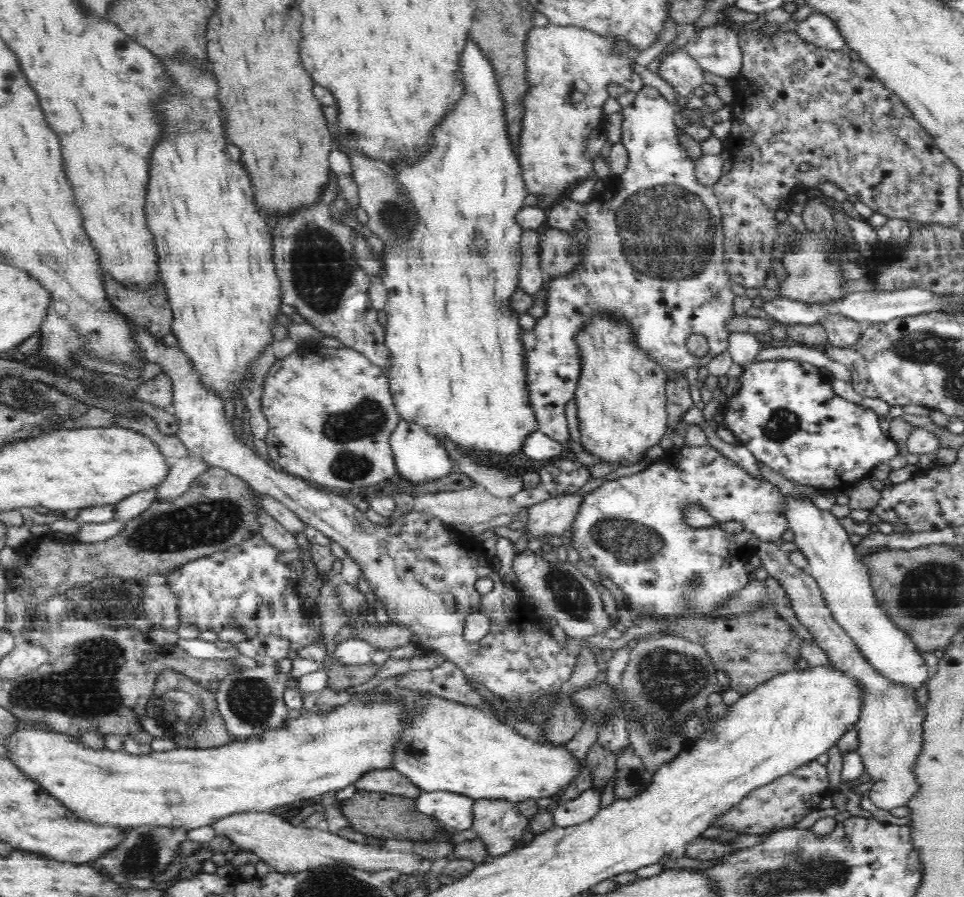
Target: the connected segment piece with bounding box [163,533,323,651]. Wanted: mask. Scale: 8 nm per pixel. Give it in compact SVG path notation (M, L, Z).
M261 533L248 541L233 546L222 552L211 554L196 560L189 560L183 565L168 571L163 577L165 583L178 597L179 621L197 626L200 631L212 630L219 633L223 628L232 626L254 638L258 635L272 635L288 638L290 649L299 650L316 643L322 636L322 619L319 612L307 612L298 595L298 578L304 572L304 563L295 561L291 564L278 561L281 552L268 543Z

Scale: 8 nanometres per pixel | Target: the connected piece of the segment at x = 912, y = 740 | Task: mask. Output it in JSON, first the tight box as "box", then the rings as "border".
{"box":[754,542,926,811],"border":[[[758,542],[754,548],[754,552],[757,552],[761,558],[762,568],[768,572],[769,576],[777,578],[781,586],[785,588],[796,618],[813,634],[816,644],[828,655],[831,664],[837,666],[838,670],[853,675],[861,682],[861,686],[864,686],[864,708],[862,708],[860,720],[856,722],[854,728],[859,738],[858,748],[855,752],[861,756],[866,776],[869,776],[869,780],[874,782],[868,791],[868,798],[876,807],[885,811],[906,806],[918,794],[918,781],[915,780],[914,776],[914,762],[922,750],[922,728],[924,718],[926,718],[926,709],[918,705],[915,690],[886,680],[882,673],[866,661],[866,658],[860,653],[860,649],[854,644],[852,637],[834,620],[817,580],[810,576],[807,570],[800,569],[789,561],[789,553],[784,553],[780,549],[780,542]]]}

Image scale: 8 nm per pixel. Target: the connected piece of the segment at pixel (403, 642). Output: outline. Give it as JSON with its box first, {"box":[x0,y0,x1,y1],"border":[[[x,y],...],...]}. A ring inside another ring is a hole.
{"box":[356,623,416,650],"border":[[[394,623],[376,627],[362,628],[356,638],[370,643],[376,650],[389,650],[406,646],[407,644],[416,644],[414,633],[410,629],[396,626]]]}

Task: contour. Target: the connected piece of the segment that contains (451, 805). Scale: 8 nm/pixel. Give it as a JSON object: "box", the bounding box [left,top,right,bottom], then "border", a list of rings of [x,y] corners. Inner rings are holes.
{"box":[415,791,474,831],"border":[[[422,791],[415,799],[416,809],[436,818],[446,830],[464,831],[473,826],[474,800],[450,791]]]}

